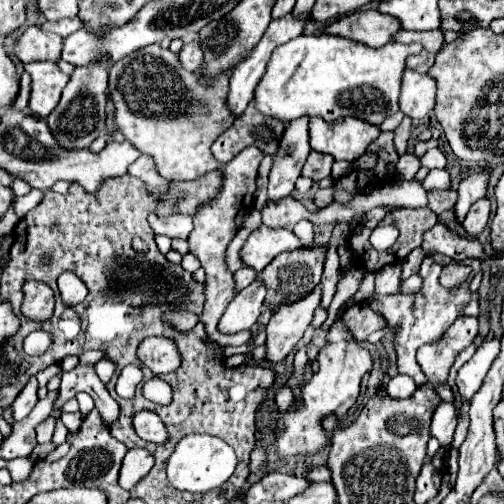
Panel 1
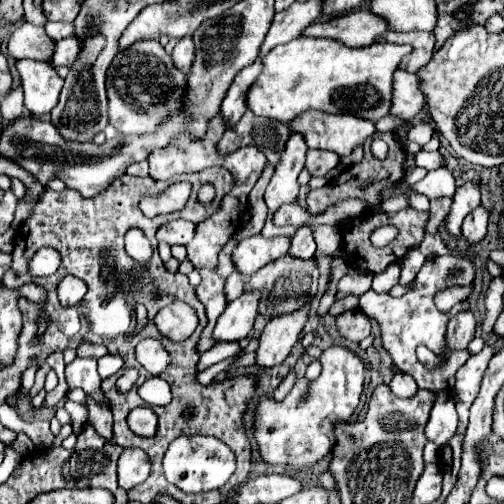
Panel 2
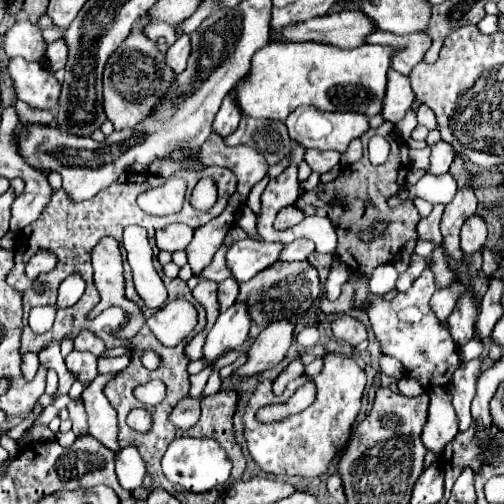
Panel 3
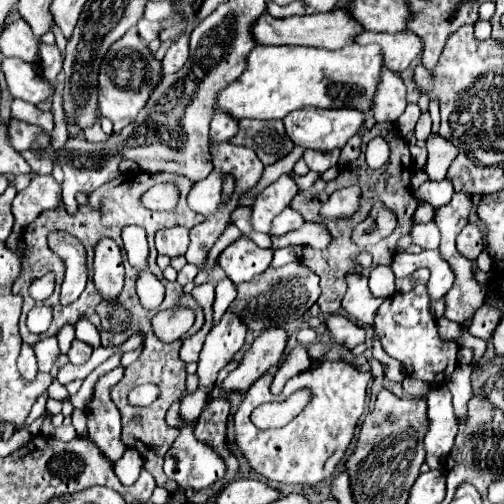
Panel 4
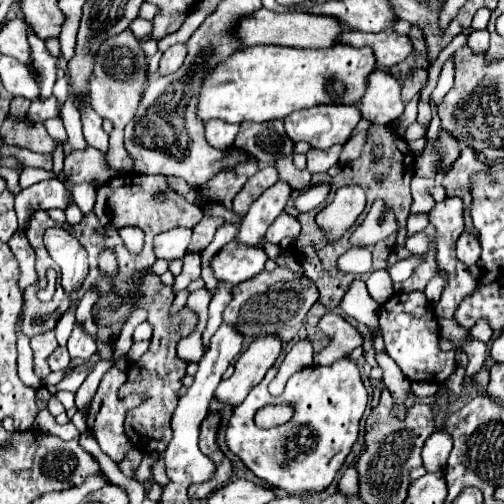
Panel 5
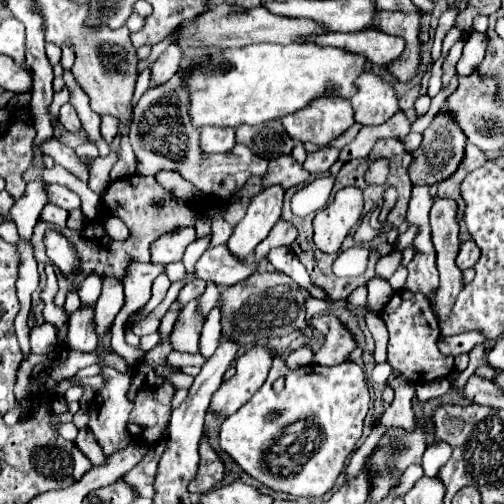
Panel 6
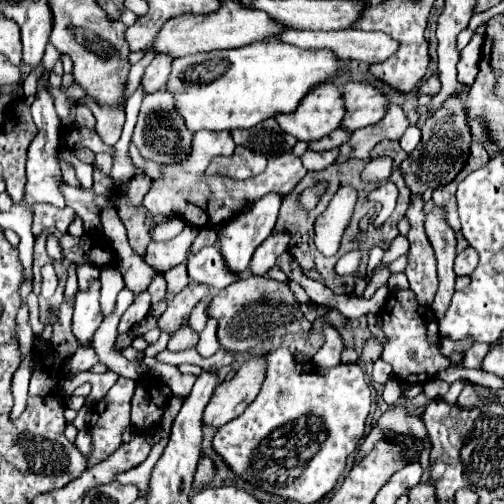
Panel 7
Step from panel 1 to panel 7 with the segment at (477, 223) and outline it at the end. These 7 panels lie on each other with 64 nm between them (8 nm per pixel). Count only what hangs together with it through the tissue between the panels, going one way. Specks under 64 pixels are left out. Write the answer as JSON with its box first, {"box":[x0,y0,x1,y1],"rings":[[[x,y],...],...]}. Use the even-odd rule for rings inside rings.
{"box":[454,246,478,276],"rings":[[[468,246],[466,250],[462,250],[456,256],[454,272],[456,272],[456,276],[470,276],[476,270],[476,264],[478,264],[478,254]]]}

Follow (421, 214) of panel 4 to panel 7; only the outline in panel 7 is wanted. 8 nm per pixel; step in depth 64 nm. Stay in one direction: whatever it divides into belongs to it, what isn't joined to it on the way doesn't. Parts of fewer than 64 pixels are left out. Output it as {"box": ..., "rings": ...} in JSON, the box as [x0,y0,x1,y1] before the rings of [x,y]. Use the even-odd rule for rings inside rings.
{"box":[380,236,408,266],"rings":[[[398,236],[398,238],[390,244],[390,248],[384,250],[384,256],[382,256],[380,264],[382,264],[382,266],[388,266],[388,264],[392,264],[396,258],[400,258],[400,256],[406,254],[406,252],[408,252],[408,238],[406,238],[406,236]]]}

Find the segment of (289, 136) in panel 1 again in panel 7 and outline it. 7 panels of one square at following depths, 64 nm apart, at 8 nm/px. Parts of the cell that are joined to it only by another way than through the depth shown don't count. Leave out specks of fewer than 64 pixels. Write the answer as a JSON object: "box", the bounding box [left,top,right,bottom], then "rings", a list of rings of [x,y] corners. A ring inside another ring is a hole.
{"box":[218,194,280,276],"rings":[[[268,194],[222,228],[222,232],[218,236],[218,248],[220,248],[220,254],[224,256],[224,264],[228,264],[230,272],[236,272],[238,276],[244,274],[254,250],[272,234],[272,228],[278,218],[278,210],[280,210],[280,196]]]}

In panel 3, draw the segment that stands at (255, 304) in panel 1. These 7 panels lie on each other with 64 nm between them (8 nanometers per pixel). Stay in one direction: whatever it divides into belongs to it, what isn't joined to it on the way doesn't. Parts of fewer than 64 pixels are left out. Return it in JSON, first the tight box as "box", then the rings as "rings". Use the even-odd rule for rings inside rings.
{"box":[202,304,252,368],"rings":[[[234,304],[226,312],[222,312],[214,328],[208,332],[206,344],[202,348],[202,358],[206,360],[204,368],[214,368],[220,356],[240,348],[248,338],[250,326],[252,320],[248,318],[248,308],[244,304]]]}

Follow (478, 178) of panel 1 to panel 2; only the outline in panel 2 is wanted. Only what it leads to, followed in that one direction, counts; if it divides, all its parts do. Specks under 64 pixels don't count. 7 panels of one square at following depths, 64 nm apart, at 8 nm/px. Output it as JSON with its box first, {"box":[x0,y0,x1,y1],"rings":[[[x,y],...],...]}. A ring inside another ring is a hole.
{"box":[446,182,480,238],"rings":[[[466,182],[462,184],[456,194],[454,194],[454,202],[452,202],[452,208],[446,216],[446,232],[452,236],[452,238],[458,238],[460,236],[460,224],[462,220],[474,210],[480,206],[480,188],[474,184],[474,182]]]}

